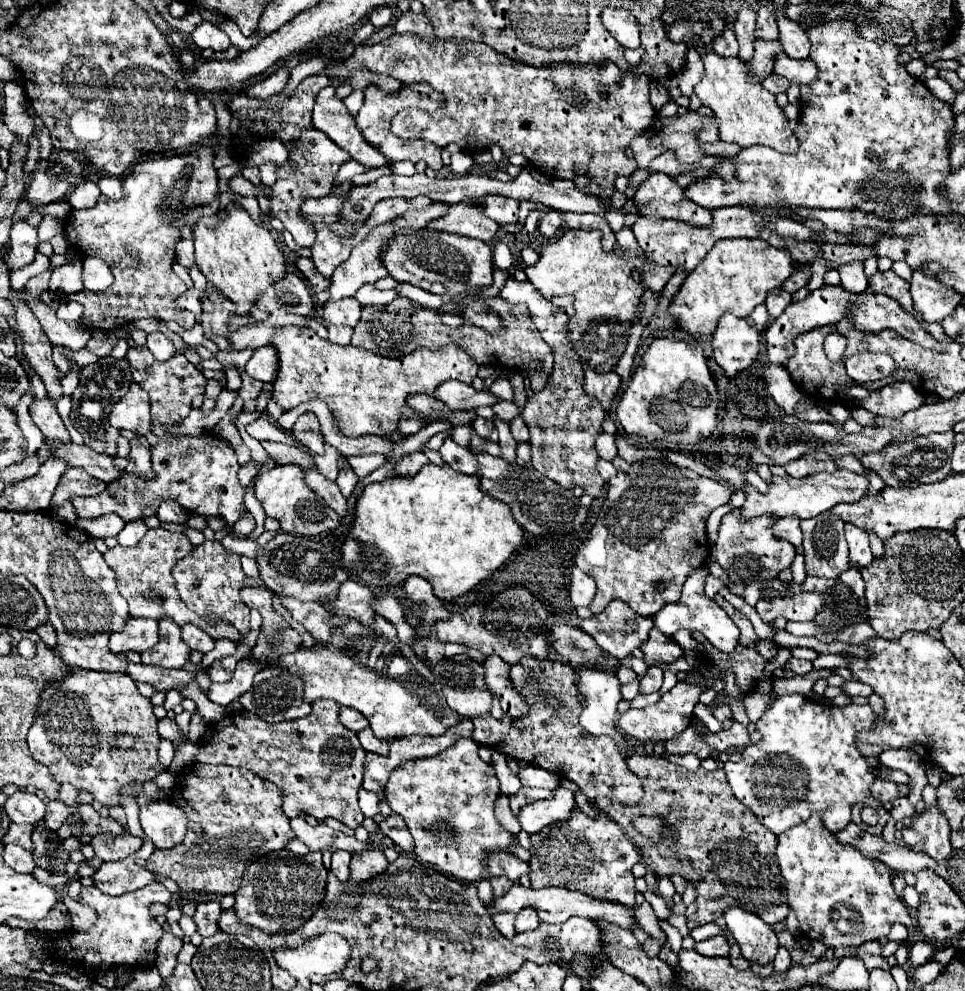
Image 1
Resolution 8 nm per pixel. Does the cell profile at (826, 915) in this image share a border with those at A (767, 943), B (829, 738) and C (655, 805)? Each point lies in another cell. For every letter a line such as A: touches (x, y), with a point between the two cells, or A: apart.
A: apart
B: touches (806, 819)
C: touches (780, 873)

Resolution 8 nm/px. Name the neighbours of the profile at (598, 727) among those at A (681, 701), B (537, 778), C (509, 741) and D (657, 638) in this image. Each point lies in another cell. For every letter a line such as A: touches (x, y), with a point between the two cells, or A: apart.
A: touches (623, 730)
B: apart
C: touches (585, 728)
D: apart

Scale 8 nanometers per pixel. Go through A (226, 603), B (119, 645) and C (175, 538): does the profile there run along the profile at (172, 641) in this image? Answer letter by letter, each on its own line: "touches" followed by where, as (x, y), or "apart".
A: apart
B: touches (158, 639)
C: touches (171, 620)

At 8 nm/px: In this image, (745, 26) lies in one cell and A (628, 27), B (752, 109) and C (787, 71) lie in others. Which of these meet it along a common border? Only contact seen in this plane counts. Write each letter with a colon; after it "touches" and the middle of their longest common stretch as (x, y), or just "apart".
A: apart
B: touches (741, 59)
C: apart

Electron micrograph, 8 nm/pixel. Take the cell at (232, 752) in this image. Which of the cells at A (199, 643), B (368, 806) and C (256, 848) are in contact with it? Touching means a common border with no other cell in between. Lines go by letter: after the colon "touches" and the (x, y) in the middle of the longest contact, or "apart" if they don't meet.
A: apart
B: touches (359, 804)
C: touches (256, 776)

